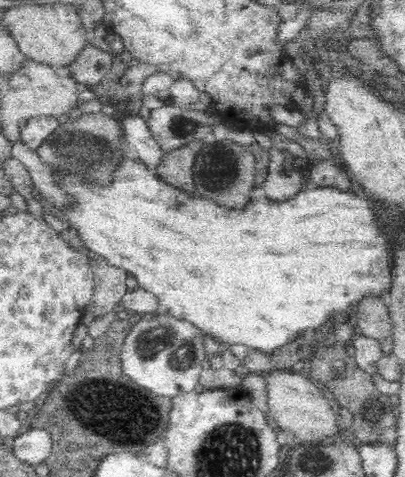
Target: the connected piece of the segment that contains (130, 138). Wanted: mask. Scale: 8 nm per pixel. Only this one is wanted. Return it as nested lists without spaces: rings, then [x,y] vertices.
[[[140,115],[128,116],[121,123],[122,138],[134,146],[138,158],[146,163],[147,168],[156,172],[165,153],[150,132],[146,120]]]

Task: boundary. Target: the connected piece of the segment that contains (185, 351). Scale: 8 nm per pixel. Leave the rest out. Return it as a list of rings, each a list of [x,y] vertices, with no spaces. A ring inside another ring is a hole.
[[[168,314],[142,316],[140,322],[131,326],[120,356],[120,363],[128,378],[140,386],[149,388],[160,396],[174,398],[180,393],[198,388],[204,362],[204,333],[196,325]]]

